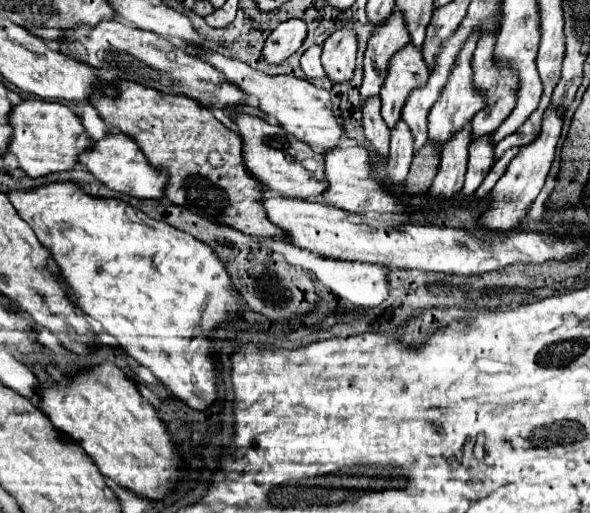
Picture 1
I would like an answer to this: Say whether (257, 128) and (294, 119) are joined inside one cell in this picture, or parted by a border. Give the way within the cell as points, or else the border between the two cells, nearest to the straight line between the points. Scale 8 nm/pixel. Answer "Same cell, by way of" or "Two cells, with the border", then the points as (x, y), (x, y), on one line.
Two cells, with the border (265, 118), (284, 127), (291, 135), (308, 143), (318, 152), (323, 152), (324, 154)

